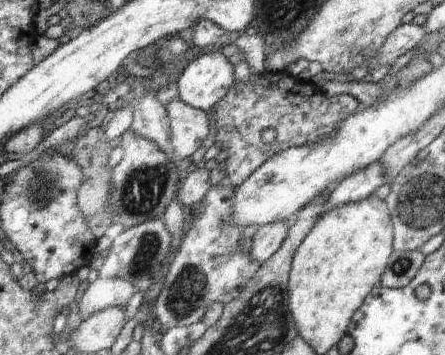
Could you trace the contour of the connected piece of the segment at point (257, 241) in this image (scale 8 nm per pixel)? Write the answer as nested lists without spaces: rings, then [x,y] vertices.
[[[278,220],[257,227],[250,243],[249,254],[259,263],[268,259],[280,247],[287,236],[289,224]]]

